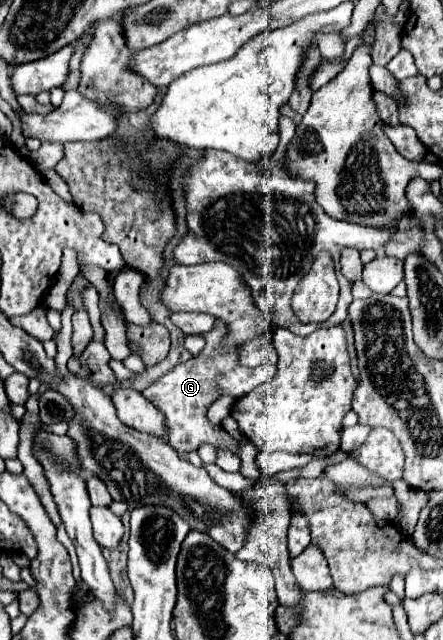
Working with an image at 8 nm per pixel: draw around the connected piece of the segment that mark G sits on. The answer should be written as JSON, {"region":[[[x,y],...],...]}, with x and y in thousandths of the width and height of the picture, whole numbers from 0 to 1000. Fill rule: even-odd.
{"region":[[[490,498],[481,508],[481,517],[463,520],[467,539],[445,558],[431,558],[418,567],[395,570],[377,586],[359,589],[350,598],[341,598],[327,611],[323,620],[341,627],[368,648],[372,661],[381,670],[381,692],[409,714],[418,714],[427,705],[445,705],[458,692],[472,692],[490,702],[540,708],[540,689],[530,689],[503,667],[476,664],[467,655],[467,639],[476,630],[485,630],[503,617],[526,617],[526,614],[558,614],[571,611],[580,602],[598,598],[621,586],[616,577],[589,577],[589,573],[544,573],[535,567],[535,548],[544,539],[503,539],[503,530],[512,527],[517,511],[508,502]]]}

